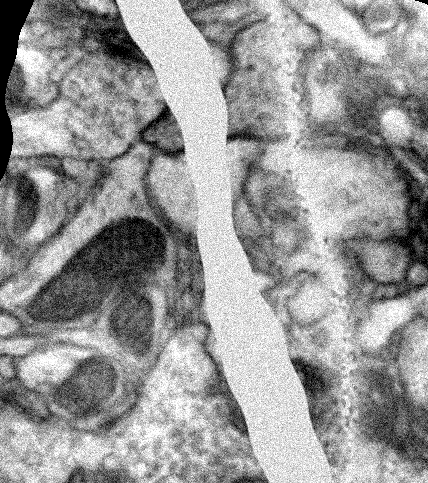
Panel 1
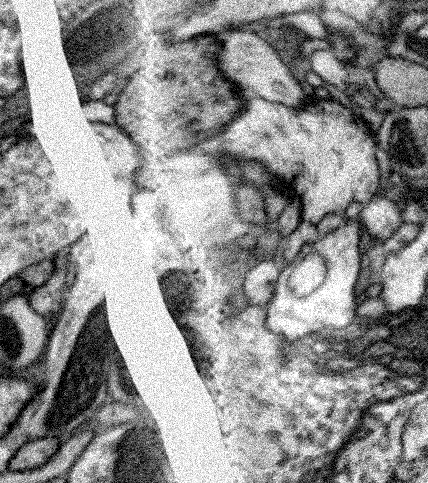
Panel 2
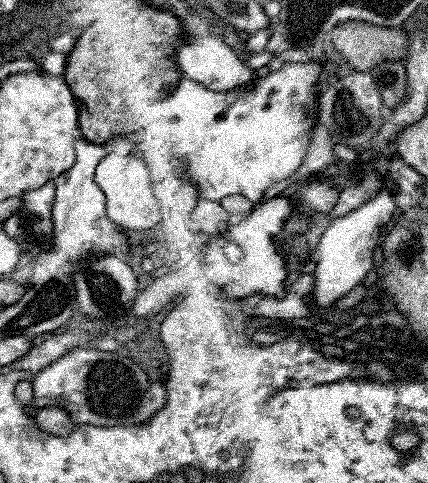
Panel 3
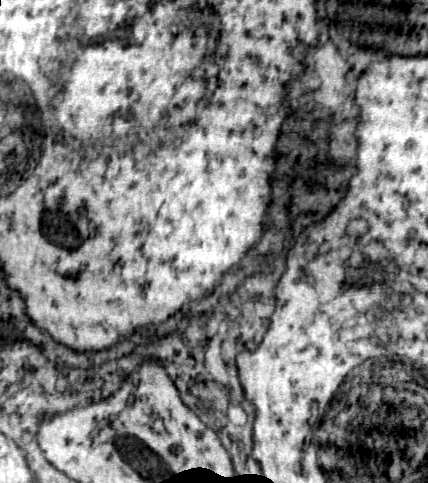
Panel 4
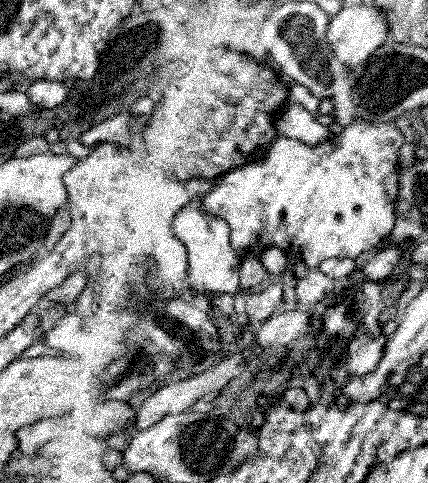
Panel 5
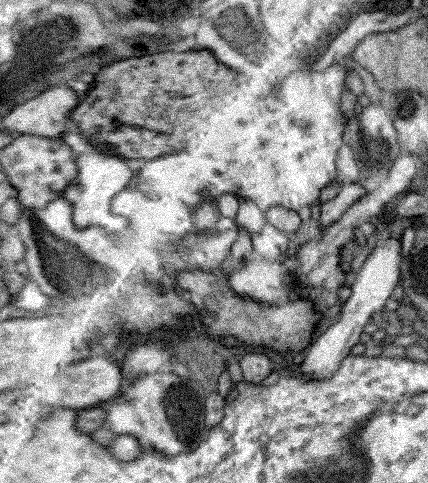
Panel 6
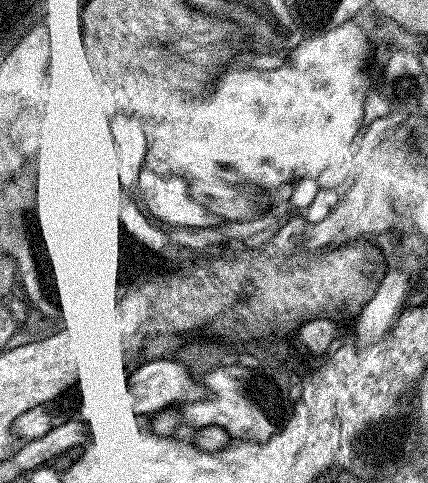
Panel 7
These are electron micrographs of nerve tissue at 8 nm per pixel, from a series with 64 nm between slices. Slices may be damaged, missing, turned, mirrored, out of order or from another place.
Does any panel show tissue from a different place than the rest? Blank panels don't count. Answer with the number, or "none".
4

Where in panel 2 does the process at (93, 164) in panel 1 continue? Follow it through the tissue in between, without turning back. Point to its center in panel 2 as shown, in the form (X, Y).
(37, 275)

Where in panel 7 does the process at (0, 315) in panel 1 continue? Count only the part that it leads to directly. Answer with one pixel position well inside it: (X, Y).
(152, 387)

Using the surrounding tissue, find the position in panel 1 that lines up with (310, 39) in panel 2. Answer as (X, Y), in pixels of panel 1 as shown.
(388, 95)

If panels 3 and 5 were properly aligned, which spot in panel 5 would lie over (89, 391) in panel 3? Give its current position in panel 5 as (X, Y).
(178, 452)

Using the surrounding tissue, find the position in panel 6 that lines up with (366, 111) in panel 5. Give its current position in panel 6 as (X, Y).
(302, 60)

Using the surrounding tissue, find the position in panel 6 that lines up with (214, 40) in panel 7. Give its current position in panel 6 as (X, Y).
(228, 87)

